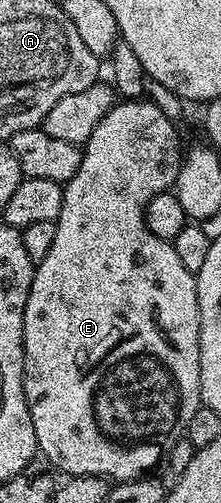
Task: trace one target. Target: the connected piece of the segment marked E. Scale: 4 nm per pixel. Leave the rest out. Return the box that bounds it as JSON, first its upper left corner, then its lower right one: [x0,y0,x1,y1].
[23,97,202,481]

